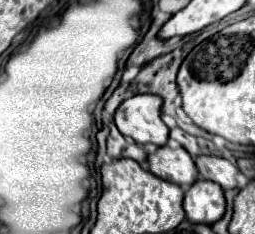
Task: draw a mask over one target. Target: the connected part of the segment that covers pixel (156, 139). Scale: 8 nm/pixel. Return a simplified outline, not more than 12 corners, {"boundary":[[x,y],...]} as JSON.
{"boundary":[[133,95],[115,125],[135,143],[165,145],[157,95]]}

